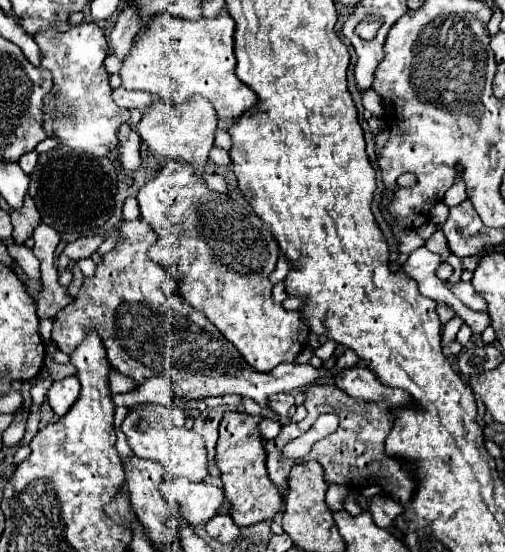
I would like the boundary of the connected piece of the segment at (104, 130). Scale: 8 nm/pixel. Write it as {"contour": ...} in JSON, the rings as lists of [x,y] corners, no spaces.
{"contour":[[[68,24],[66,32],[60,32],[56,28],[42,30],[36,36],[36,42],[44,54],[42,58],[42,68],[48,68],[54,76],[54,88],[44,100],[44,130],[50,138],[58,138],[62,144],[74,148],[74,150],[84,150],[88,154],[104,156],[114,144],[116,144],[116,134],[122,122],[128,122],[130,126],[136,126],[142,118],[138,110],[122,110],[114,100],[112,100],[112,88],[108,84],[108,72],[104,68],[104,58],[108,54],[108,44],[104,38],[104,32],[96,24]]]}

